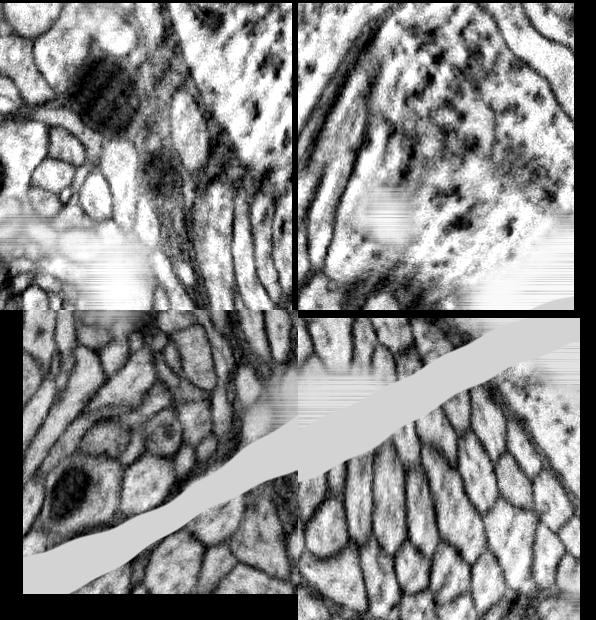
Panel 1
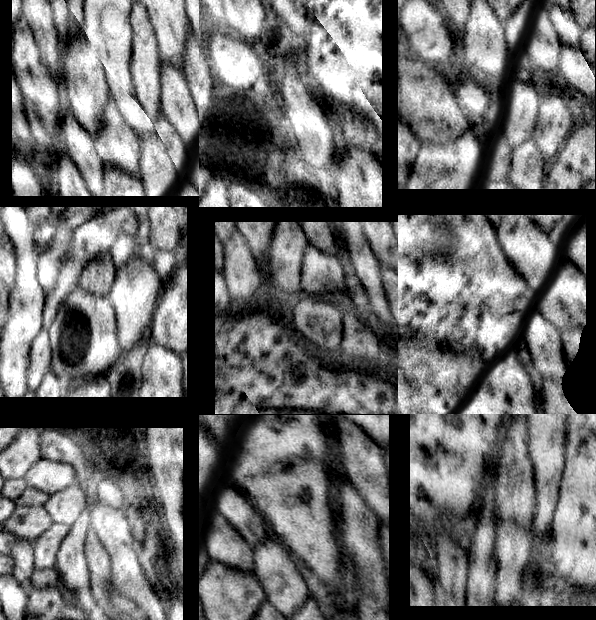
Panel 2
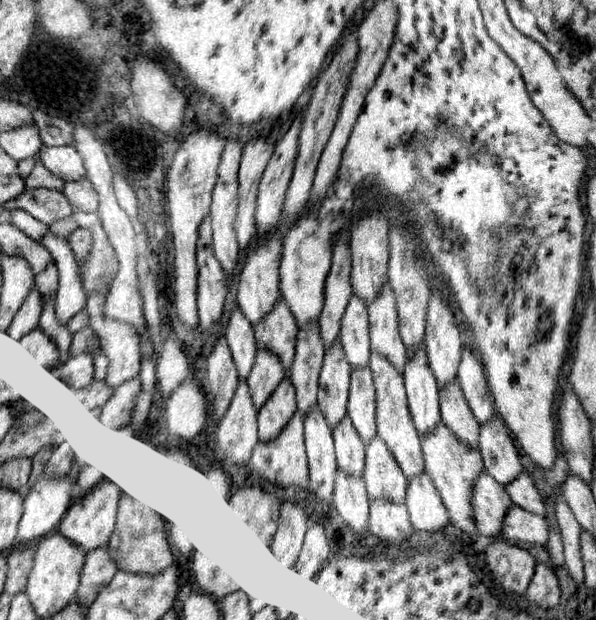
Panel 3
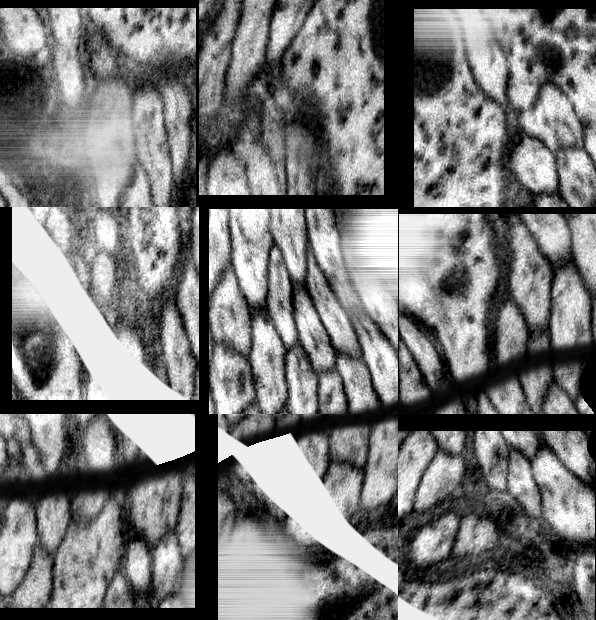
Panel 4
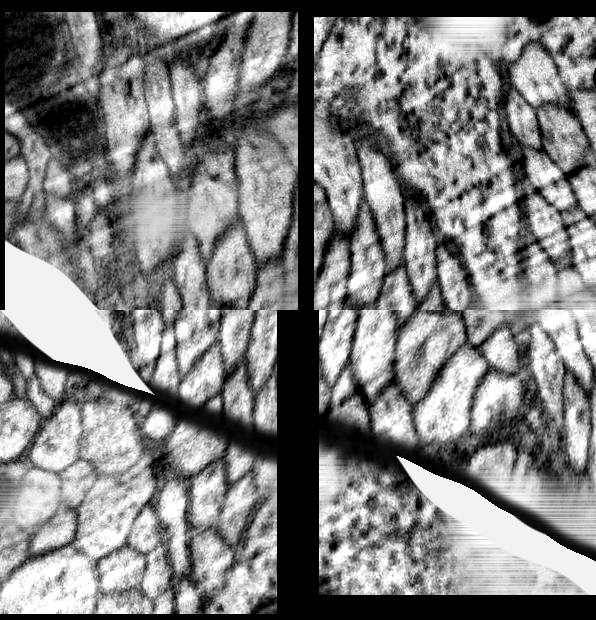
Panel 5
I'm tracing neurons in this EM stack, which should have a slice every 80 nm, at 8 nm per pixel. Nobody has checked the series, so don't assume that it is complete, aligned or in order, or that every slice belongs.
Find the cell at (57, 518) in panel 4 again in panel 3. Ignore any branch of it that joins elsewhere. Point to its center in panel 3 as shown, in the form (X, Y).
(98, 572)

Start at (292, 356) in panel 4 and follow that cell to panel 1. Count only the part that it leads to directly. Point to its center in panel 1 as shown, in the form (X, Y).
(390, 486)

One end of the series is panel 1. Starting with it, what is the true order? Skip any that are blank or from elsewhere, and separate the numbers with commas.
1, 3, 2, 5, 4

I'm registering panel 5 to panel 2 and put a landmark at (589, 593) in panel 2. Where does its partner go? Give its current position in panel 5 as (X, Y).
(349, 129)

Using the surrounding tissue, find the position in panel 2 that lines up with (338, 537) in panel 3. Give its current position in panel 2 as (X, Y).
(579, 112)

